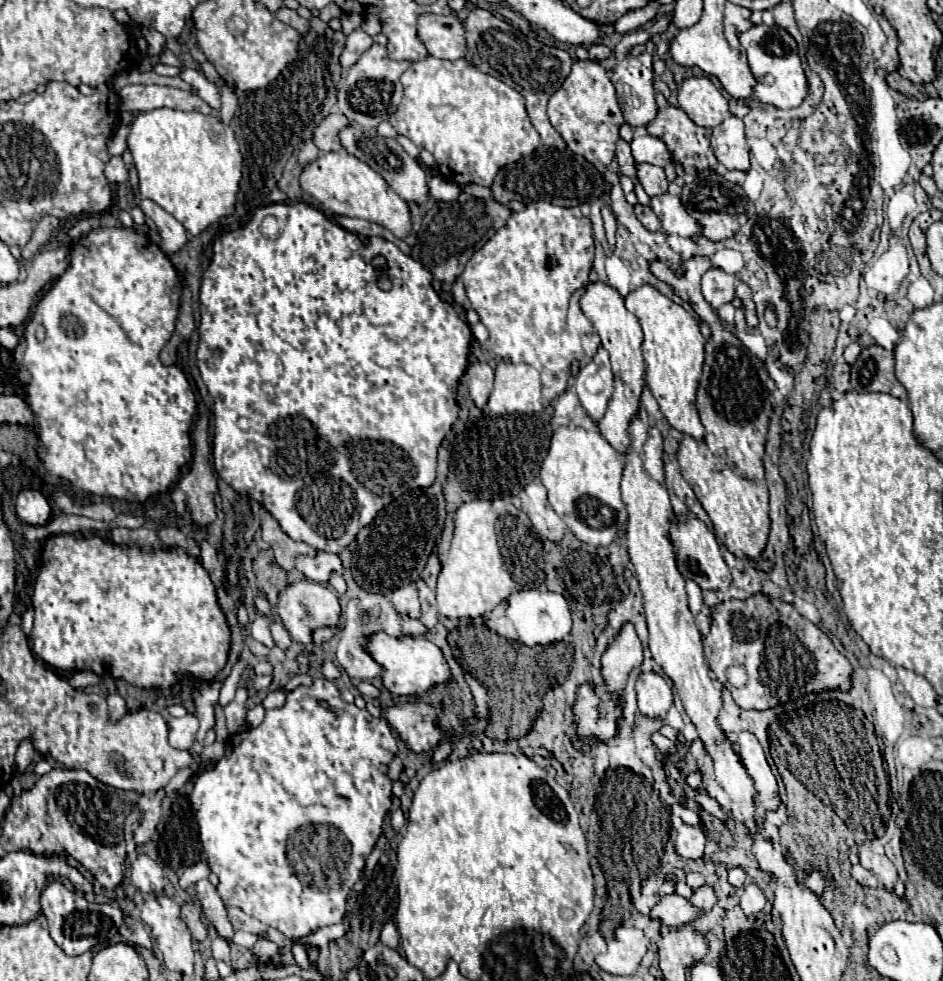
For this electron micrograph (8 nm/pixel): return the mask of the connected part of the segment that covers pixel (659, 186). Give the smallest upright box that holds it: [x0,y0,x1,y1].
[638,163,668,197]

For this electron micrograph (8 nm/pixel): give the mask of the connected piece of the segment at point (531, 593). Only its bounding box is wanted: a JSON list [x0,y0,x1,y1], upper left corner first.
[506,589,572,647]

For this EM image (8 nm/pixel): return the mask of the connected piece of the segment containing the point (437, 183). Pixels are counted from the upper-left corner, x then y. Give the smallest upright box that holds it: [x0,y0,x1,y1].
[430,175,460,199]

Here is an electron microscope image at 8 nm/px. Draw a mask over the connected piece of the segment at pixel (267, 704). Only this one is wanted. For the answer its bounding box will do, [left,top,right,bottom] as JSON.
[262,689,286,709]

